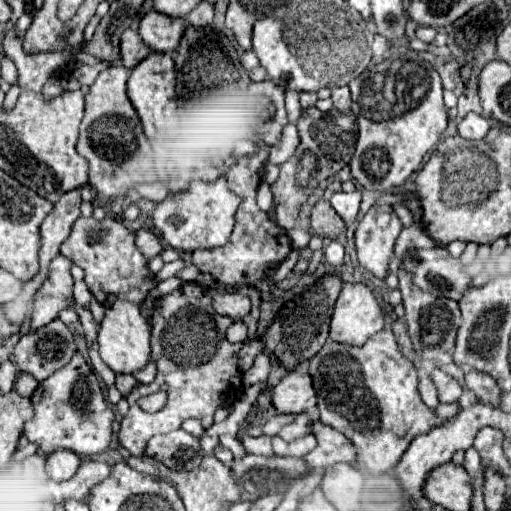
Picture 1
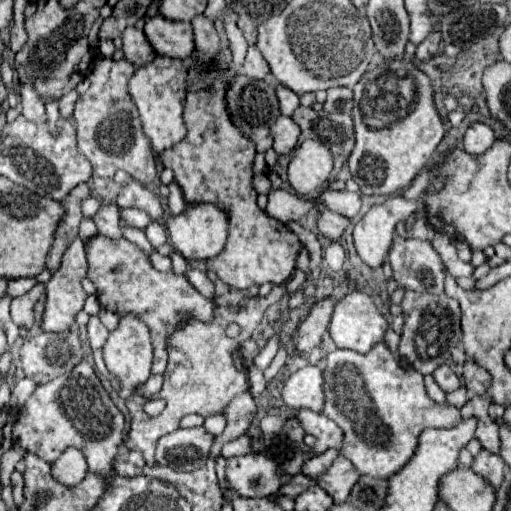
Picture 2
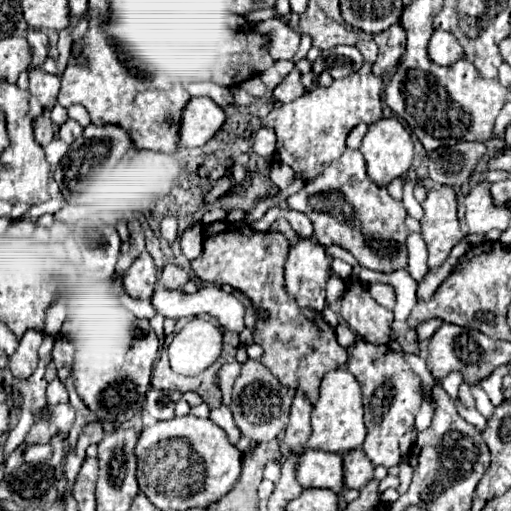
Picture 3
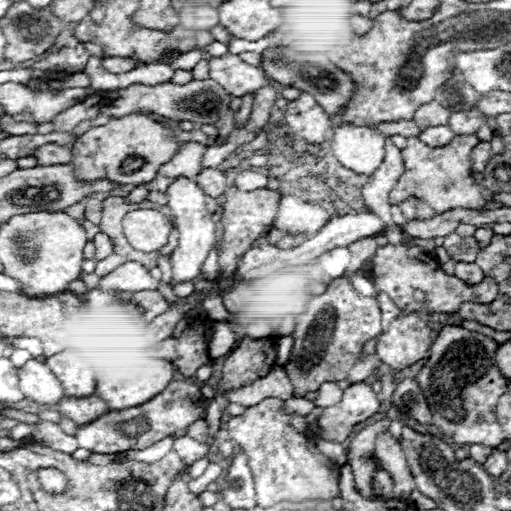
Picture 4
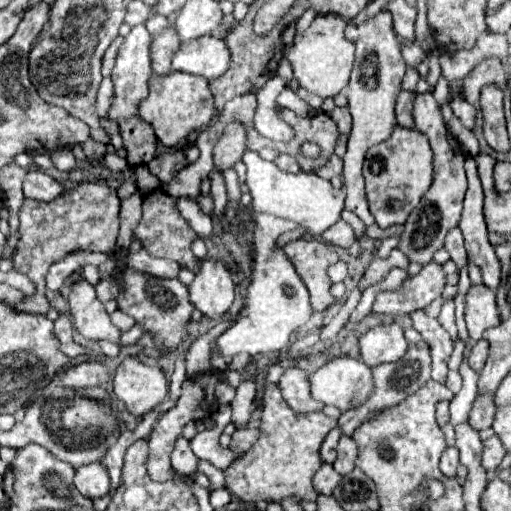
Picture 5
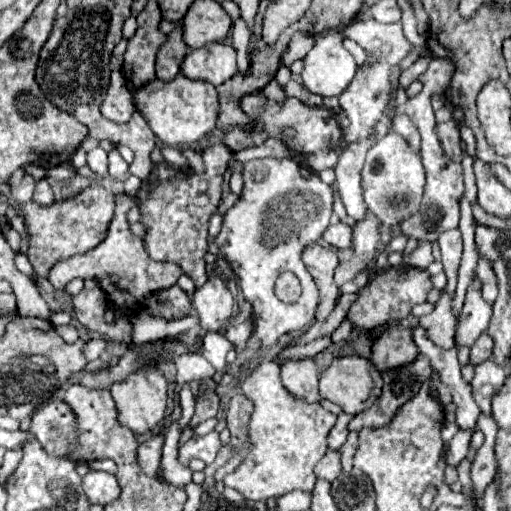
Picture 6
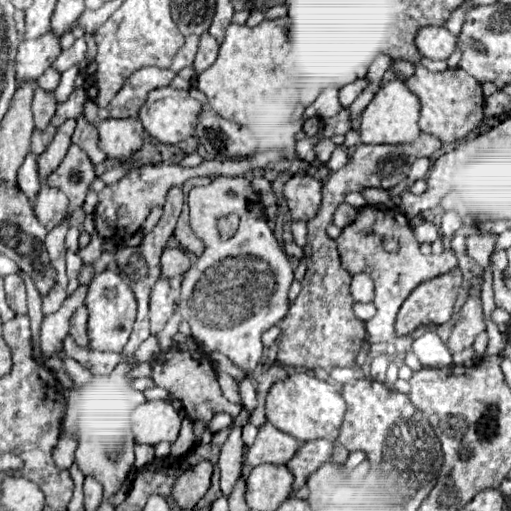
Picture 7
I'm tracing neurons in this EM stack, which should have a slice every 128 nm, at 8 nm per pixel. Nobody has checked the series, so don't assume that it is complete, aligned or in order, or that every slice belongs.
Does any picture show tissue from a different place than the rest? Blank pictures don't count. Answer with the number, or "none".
none

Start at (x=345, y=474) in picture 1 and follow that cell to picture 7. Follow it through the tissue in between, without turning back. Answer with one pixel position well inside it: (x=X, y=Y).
(x=184, y=56)

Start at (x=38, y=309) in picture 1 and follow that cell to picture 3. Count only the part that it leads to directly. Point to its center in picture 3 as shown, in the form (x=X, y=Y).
(x=439, y=230)

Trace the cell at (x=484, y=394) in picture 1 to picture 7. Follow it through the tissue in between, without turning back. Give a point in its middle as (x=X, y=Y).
(x=40, y=137)

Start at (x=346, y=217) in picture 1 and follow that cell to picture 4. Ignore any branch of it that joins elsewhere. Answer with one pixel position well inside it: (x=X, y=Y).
(x=187, y=203)

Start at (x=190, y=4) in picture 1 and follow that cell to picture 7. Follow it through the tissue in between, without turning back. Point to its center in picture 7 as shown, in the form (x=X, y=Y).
(x=266, y=485)

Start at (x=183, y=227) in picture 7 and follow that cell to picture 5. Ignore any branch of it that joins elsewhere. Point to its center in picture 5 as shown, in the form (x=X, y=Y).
(x=311, y=258)

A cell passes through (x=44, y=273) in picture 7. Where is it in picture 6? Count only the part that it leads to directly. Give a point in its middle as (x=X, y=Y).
(x=510, y=253)

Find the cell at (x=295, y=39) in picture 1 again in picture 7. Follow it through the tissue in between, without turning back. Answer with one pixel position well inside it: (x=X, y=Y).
(x=156, y=420)

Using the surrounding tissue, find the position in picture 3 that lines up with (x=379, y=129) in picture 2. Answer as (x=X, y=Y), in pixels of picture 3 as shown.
(x=126, y=376)

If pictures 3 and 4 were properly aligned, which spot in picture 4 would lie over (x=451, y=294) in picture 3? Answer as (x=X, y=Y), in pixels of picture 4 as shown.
(x=282, y=453)

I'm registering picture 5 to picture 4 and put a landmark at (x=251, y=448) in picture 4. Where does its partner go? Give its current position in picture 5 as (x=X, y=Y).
(x=72, y=199)

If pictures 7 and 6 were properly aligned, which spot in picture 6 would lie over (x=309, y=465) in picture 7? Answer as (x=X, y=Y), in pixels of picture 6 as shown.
(x=173, y=56)

